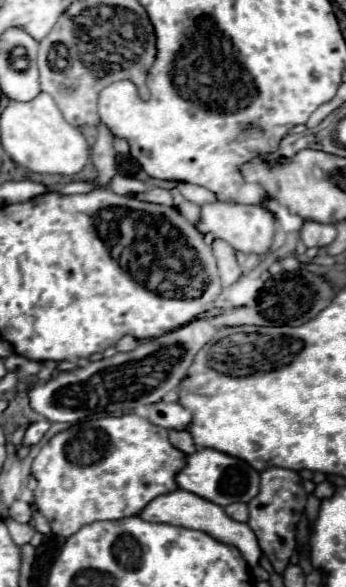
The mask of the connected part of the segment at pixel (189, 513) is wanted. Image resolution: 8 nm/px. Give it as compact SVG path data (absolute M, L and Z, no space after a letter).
M175 490L169 494L163 494L161 498L155 498L153 502L149 502L149 506L139 514L141 518L145 518L147 522L165 522L165 524L173 524L173 526L183 526L183 528L191 528L191 530L201 530L205 534L209 534L211 538L225 542L229 546L239 548L241 556L247 560L247 564L251 568L255 568L259 564L261 558L261 546L257 542L257 536L253 534L253 530L243 524L243 522L235 522L233 518L229 518L225 514L225 510L193 492L187 490Z

